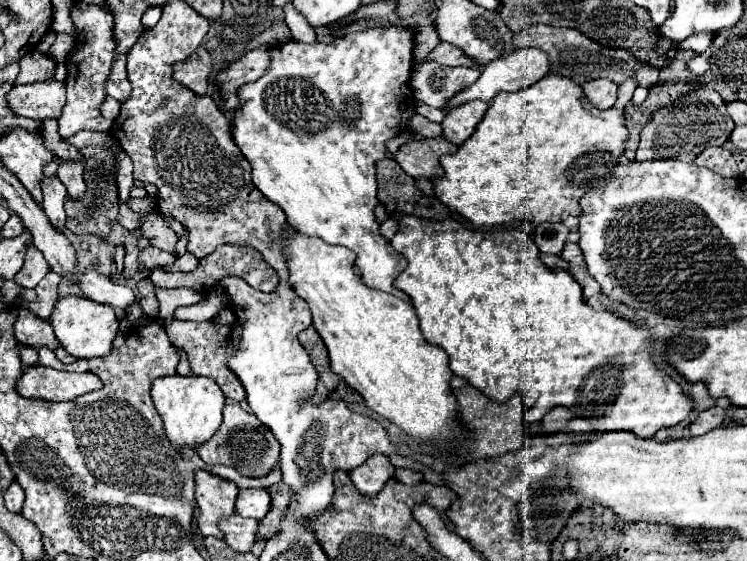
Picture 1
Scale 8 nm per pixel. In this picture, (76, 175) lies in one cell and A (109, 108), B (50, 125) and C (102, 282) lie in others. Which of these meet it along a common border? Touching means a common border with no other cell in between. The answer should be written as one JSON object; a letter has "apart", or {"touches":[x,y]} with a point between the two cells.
{"A":"apart","B":{"touches":[72,159]},"C":"apart"}

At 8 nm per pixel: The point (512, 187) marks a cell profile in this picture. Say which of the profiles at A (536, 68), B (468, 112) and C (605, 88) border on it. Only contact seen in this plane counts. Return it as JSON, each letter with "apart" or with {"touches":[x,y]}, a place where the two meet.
{"A":{"touches":[521,88]},"B":{"touches":[476,126]},"C":{"touches":[594,105]}}

